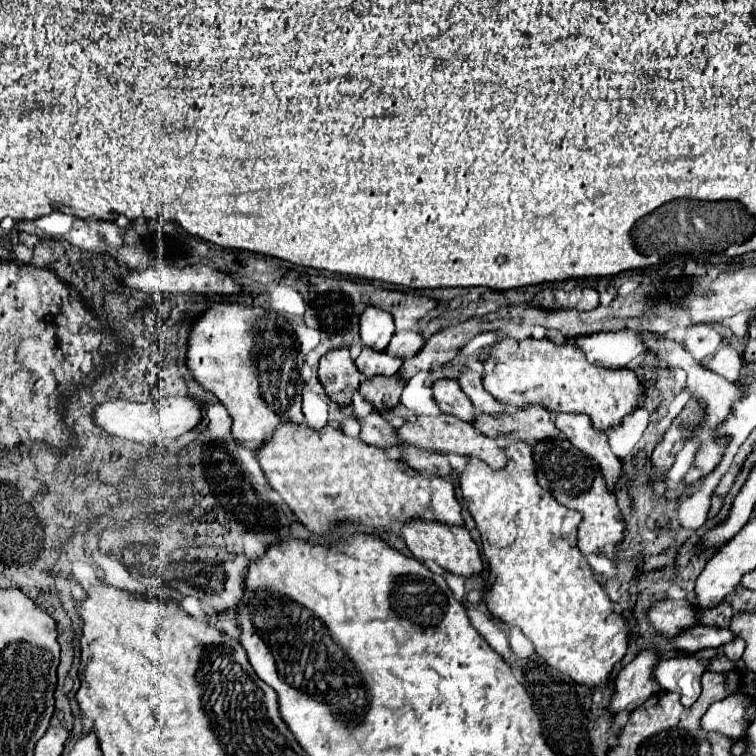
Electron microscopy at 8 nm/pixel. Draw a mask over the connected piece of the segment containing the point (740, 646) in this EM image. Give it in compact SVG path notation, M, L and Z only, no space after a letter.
M737 636L734 641L724 645L724 655L730 660L739 660L743 655L745 645L746 643L744 639L742 639L740 636Z

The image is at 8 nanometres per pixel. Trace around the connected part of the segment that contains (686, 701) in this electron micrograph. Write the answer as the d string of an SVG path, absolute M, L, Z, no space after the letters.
M678 655L672 659L662 659L654 677L662 691L672 691L682 697L682 705L690 707L702 693L700 679L708 671L710 659L696 659L694 655Z

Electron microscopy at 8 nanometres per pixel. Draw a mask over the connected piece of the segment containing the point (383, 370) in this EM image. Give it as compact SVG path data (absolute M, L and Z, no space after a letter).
M362 347L362 353L354 363L364 377L376 377L376 375L392 377L402 367L402 359L388 357L386 353L372 351L370 347Z

